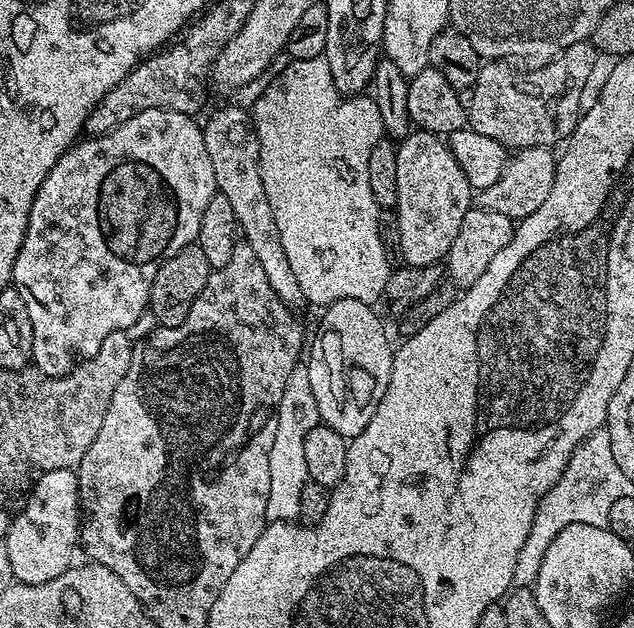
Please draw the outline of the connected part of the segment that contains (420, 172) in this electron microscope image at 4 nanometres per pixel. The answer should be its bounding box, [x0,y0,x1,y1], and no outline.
[394,131,474,267]

